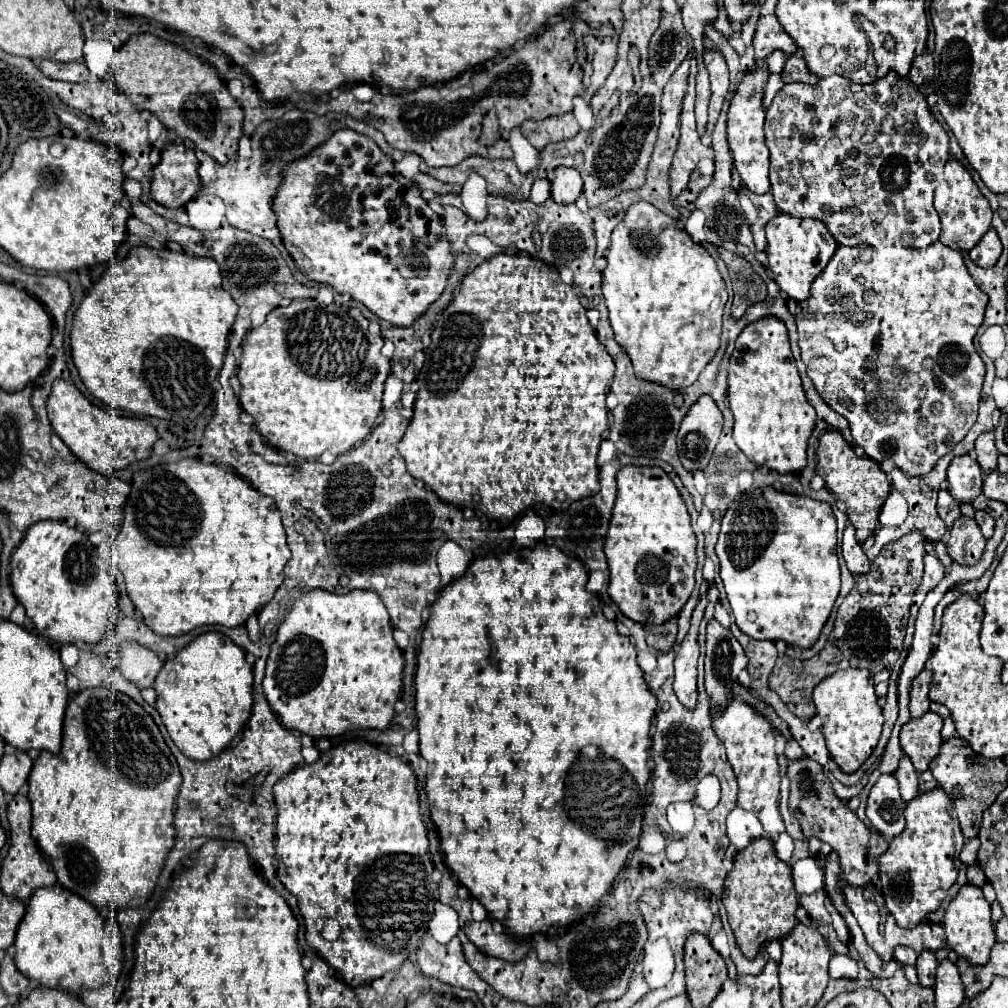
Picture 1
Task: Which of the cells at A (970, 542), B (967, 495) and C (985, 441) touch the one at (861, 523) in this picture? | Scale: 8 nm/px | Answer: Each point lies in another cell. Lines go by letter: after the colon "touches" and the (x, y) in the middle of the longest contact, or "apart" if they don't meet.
A: apart
B: apart
C: apart

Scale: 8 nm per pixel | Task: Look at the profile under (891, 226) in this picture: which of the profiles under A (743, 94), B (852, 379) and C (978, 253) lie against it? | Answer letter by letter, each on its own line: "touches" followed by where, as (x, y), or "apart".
A: touches (768, 151)
B: touches (846, 245)
C: apart

